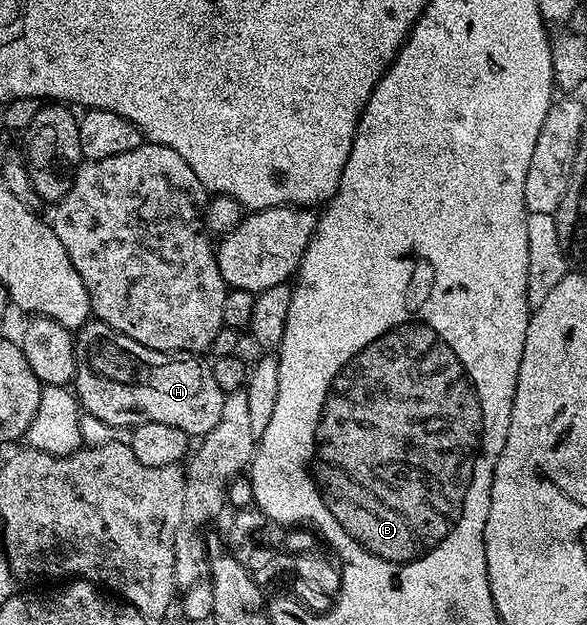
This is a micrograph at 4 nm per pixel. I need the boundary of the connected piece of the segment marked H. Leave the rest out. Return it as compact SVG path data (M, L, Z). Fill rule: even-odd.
M89 321L75 332L74 342L76 344L76 378L74 380L74 394L79 402L79 406L83 408L87 414L93 415L100 421L104 421L106 425L116 427L133 428L150 421L158 421L162 425L175 425L177 429L182 429L190 437L202 437L206 433L210 433L210 429L214 429L214 425L218 425L218 419L222 417L222 405L224 404L224 396L226 392L218 389L218 381L214 381L214 373L211 366L207 362L203 363L203 358L197 357L192 353L173 353L170 351L155 351L154 349L146 349L146 345L138 345L138 341L134 341L130 337L126 337L122 333L118 333L114 329L110 329L110 325L99 321Z

